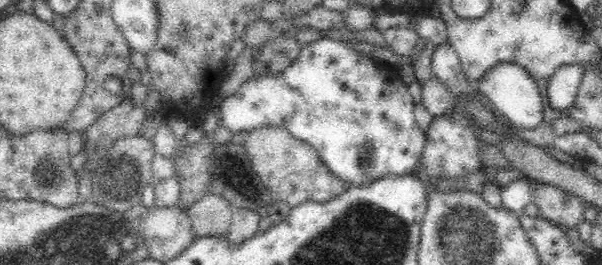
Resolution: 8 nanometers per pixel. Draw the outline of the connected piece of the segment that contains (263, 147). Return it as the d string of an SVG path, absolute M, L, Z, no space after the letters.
M258 126L244 136L246 156L252 160L252 168L260 182L276 196L278 202L288 202L290 206L312 202L328 202L346 190L344 180L330 172L320 160L318 150L304 140L294 140L284 126Z

